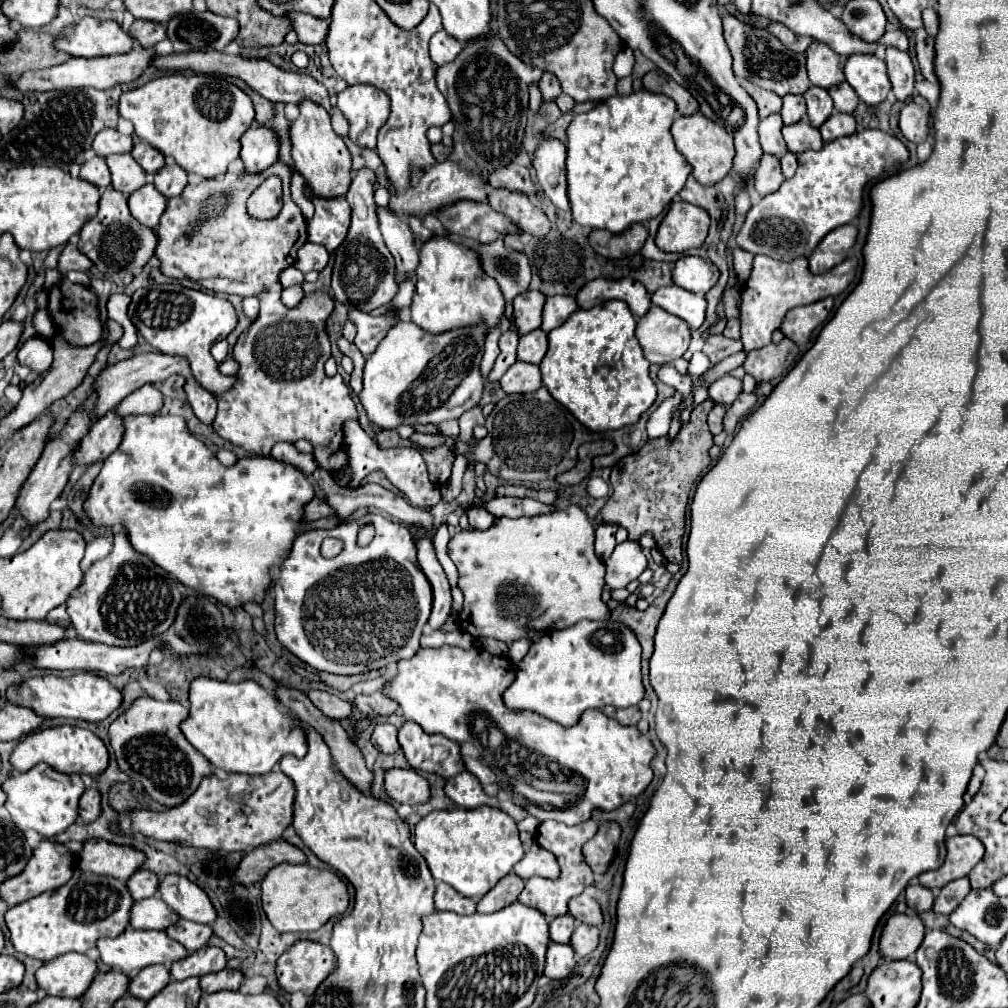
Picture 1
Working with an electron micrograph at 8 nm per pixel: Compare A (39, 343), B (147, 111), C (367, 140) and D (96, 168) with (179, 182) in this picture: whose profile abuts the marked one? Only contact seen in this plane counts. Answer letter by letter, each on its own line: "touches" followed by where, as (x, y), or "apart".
A: apart
B: touches (181, 167)
C: apart
D: apart

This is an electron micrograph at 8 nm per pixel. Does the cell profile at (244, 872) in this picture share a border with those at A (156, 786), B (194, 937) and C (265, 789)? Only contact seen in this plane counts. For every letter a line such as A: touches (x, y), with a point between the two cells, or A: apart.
A: apart
B: apart
C: touches (262, 845)

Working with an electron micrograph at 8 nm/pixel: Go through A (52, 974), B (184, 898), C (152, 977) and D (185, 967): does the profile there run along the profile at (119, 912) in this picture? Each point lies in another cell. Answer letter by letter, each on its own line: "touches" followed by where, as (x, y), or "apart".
A: touches (65, 953)
B: apart
C: apart
D: apart

